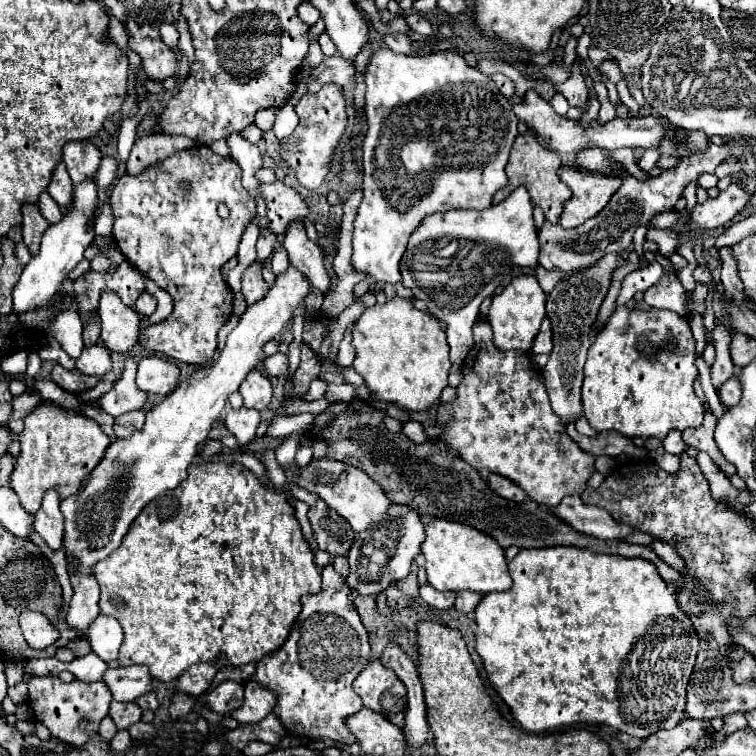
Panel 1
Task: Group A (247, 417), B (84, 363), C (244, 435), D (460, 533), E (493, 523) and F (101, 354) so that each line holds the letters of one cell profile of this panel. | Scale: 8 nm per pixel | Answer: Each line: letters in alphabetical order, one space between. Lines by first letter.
A C
B F
D
E

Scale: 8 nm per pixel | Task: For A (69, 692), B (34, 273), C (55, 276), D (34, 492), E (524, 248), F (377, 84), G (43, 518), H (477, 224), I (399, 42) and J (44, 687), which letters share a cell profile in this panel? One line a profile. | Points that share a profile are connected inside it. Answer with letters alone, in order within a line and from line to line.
A J
B C
D
E H
F
G
I

